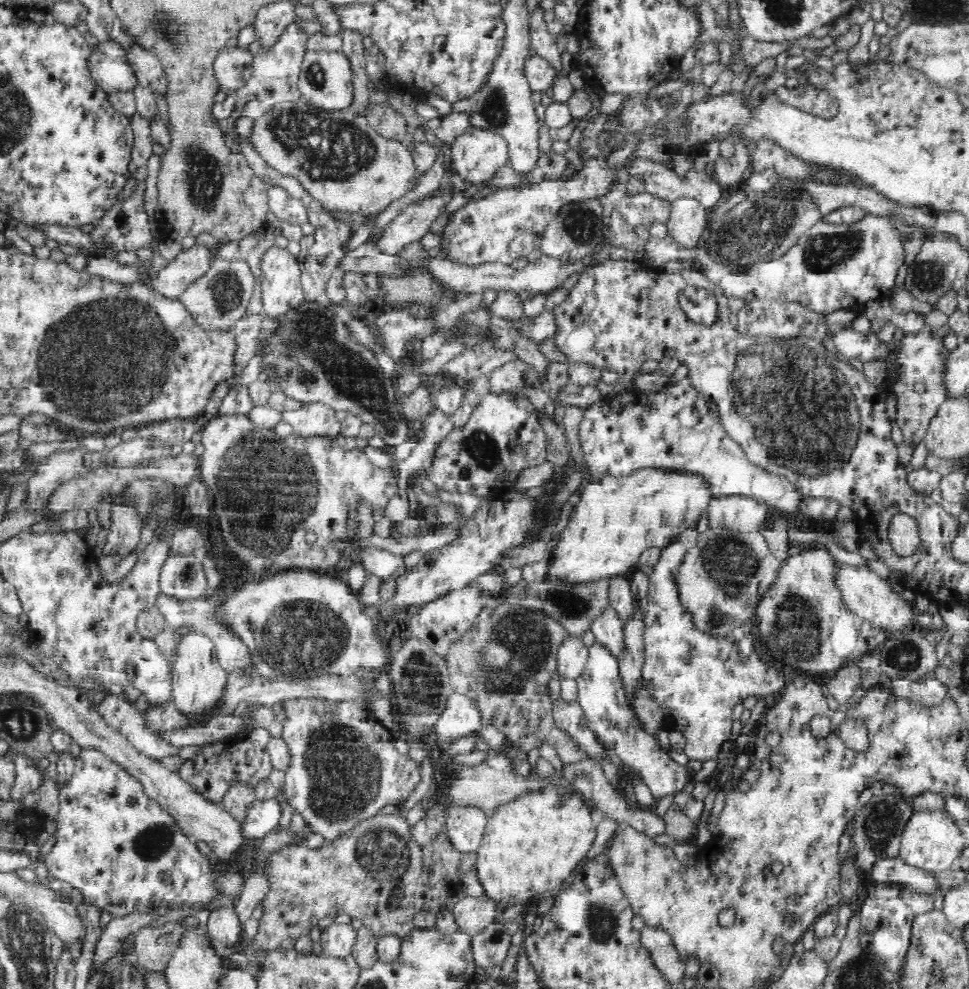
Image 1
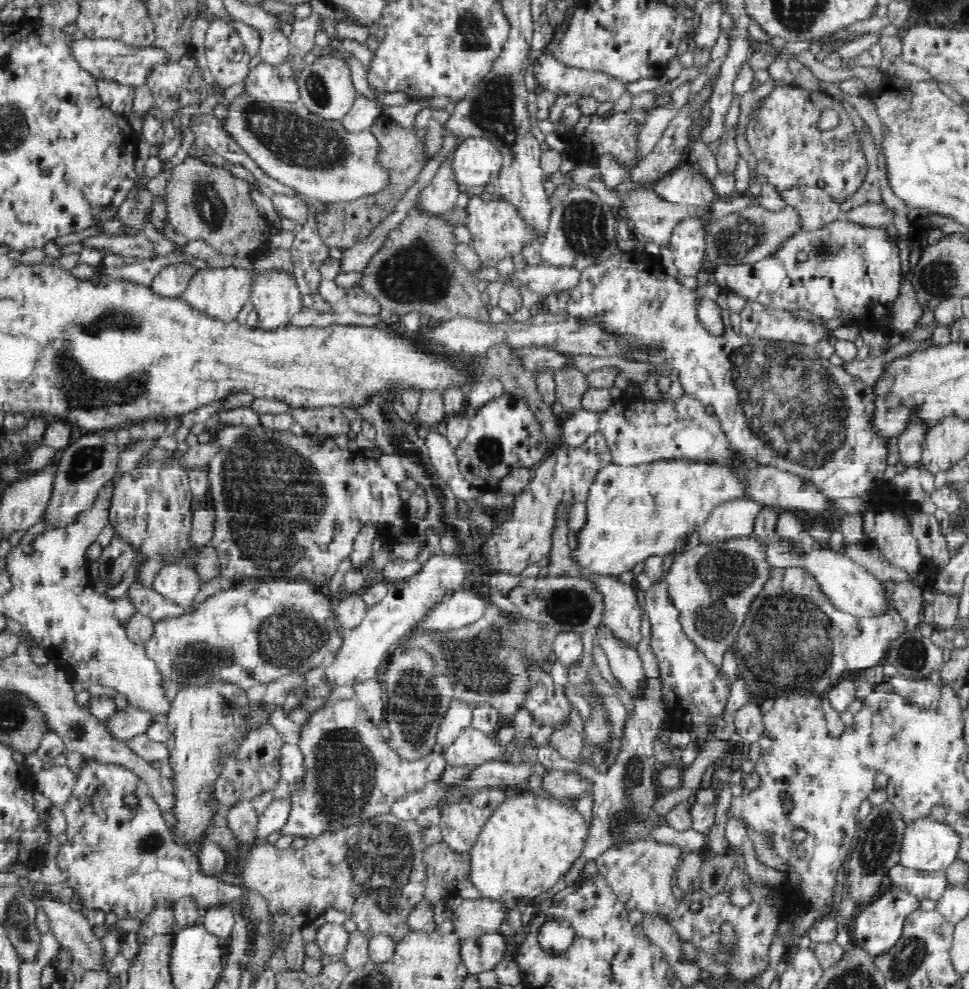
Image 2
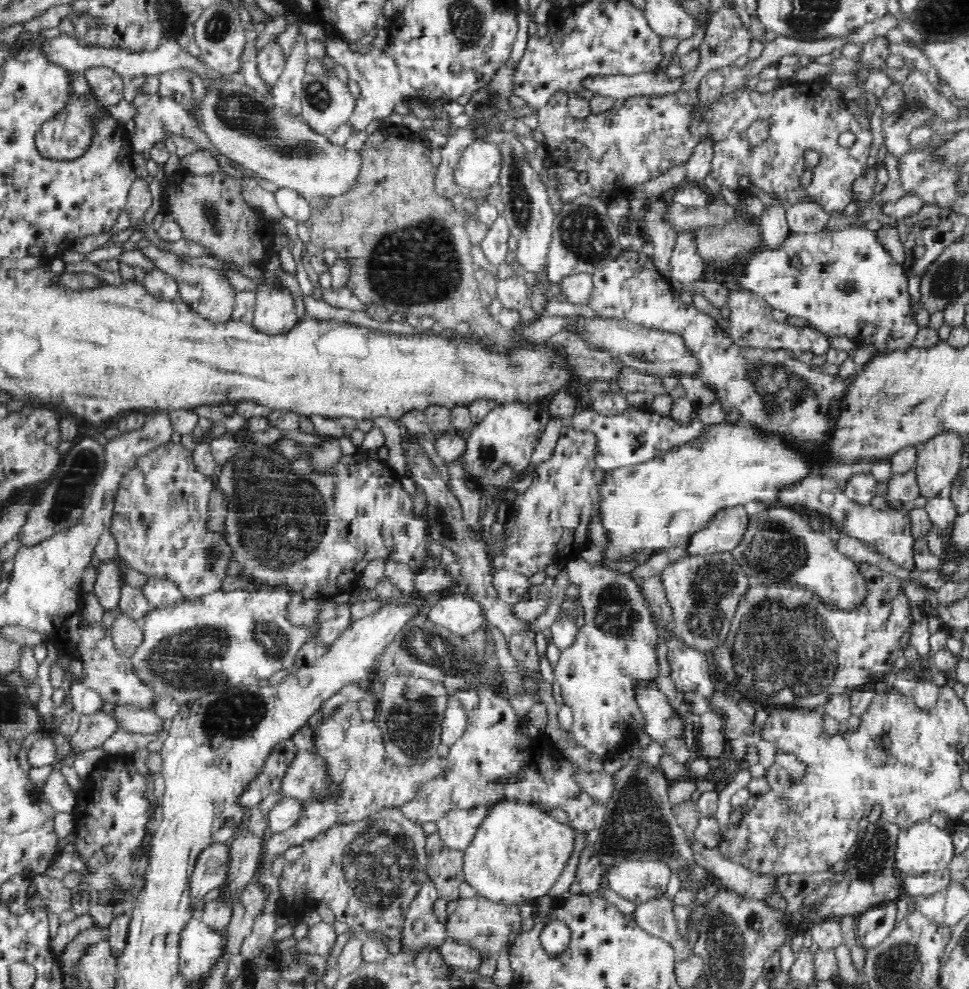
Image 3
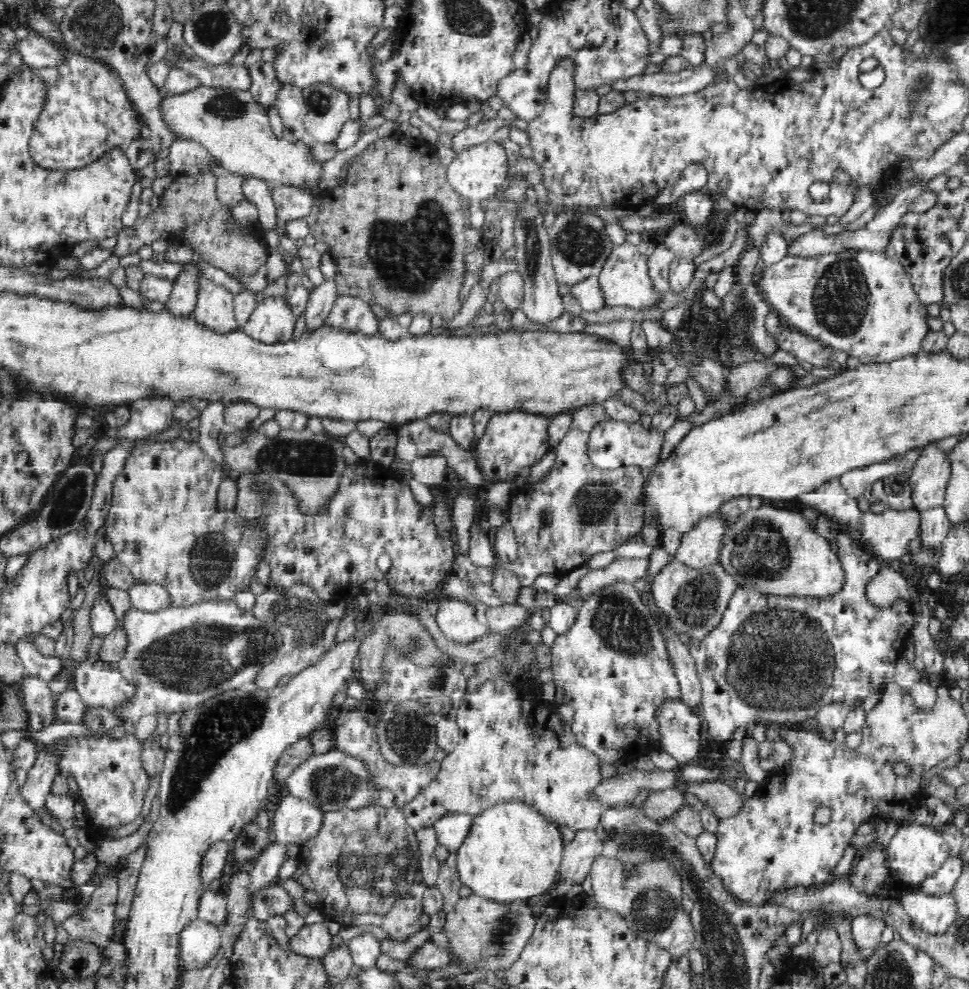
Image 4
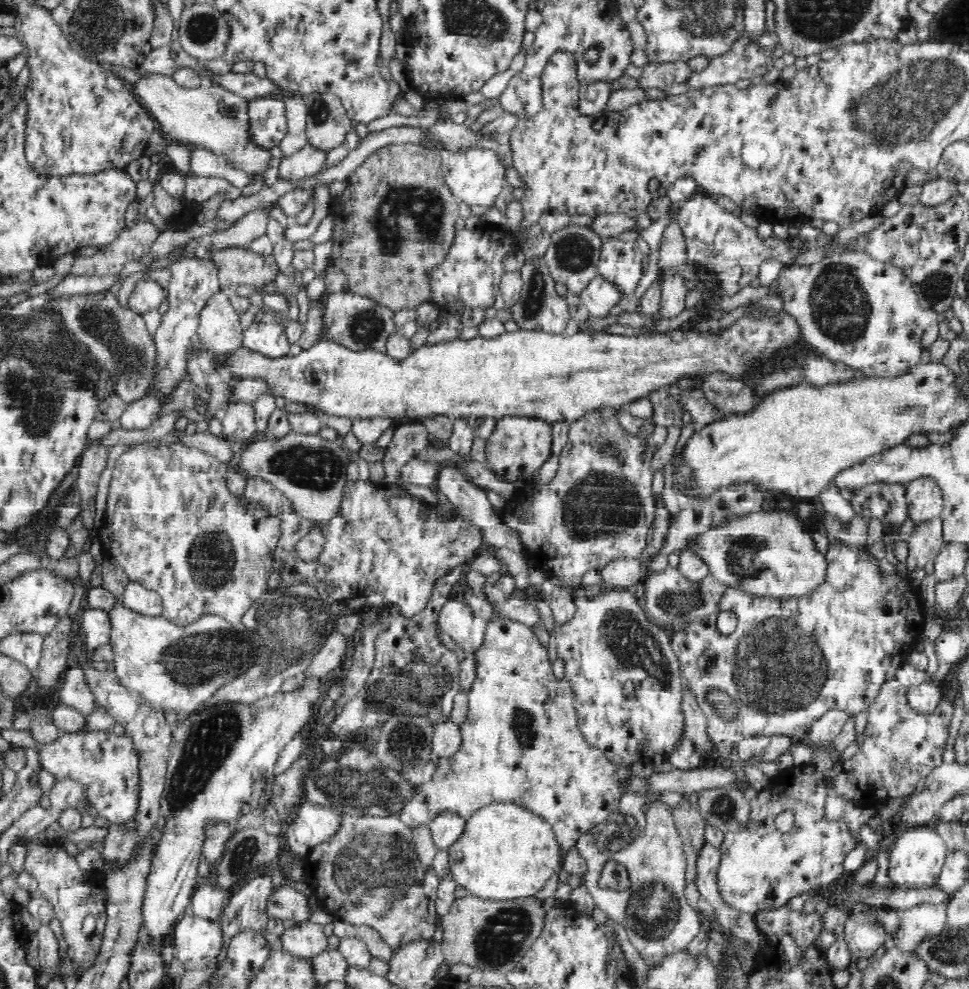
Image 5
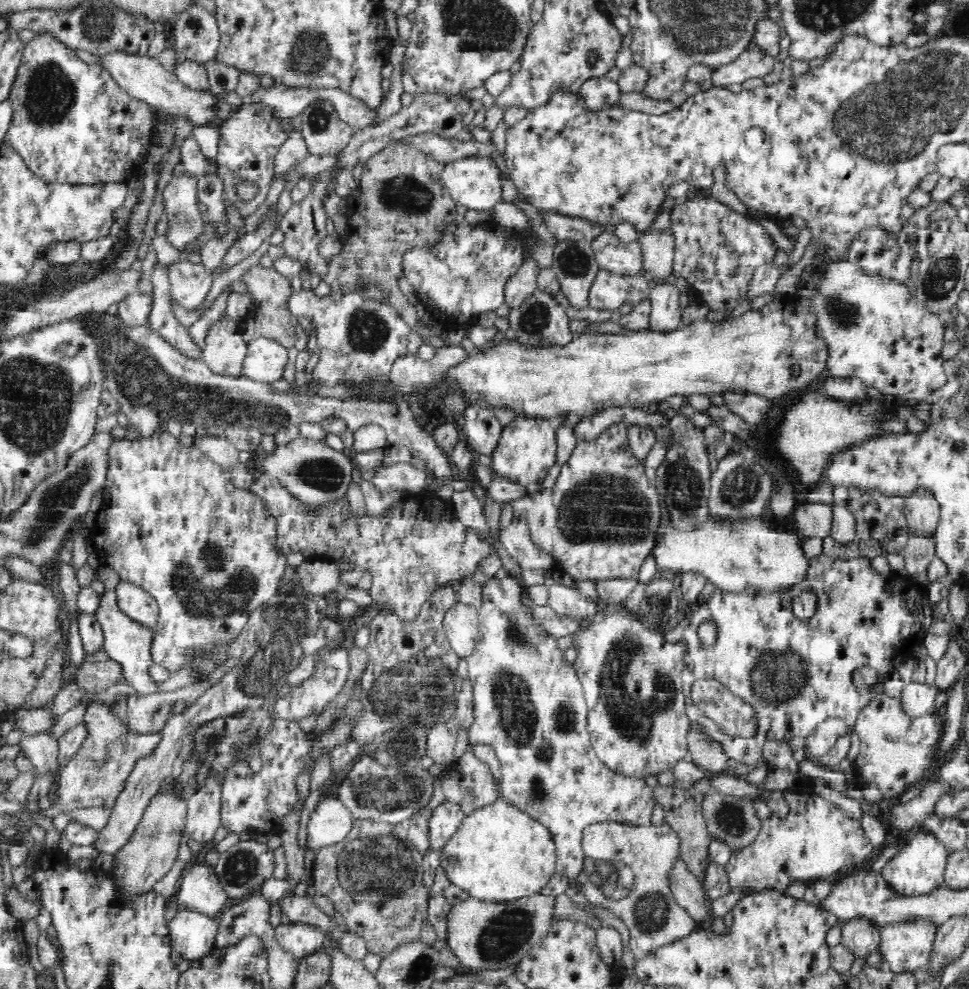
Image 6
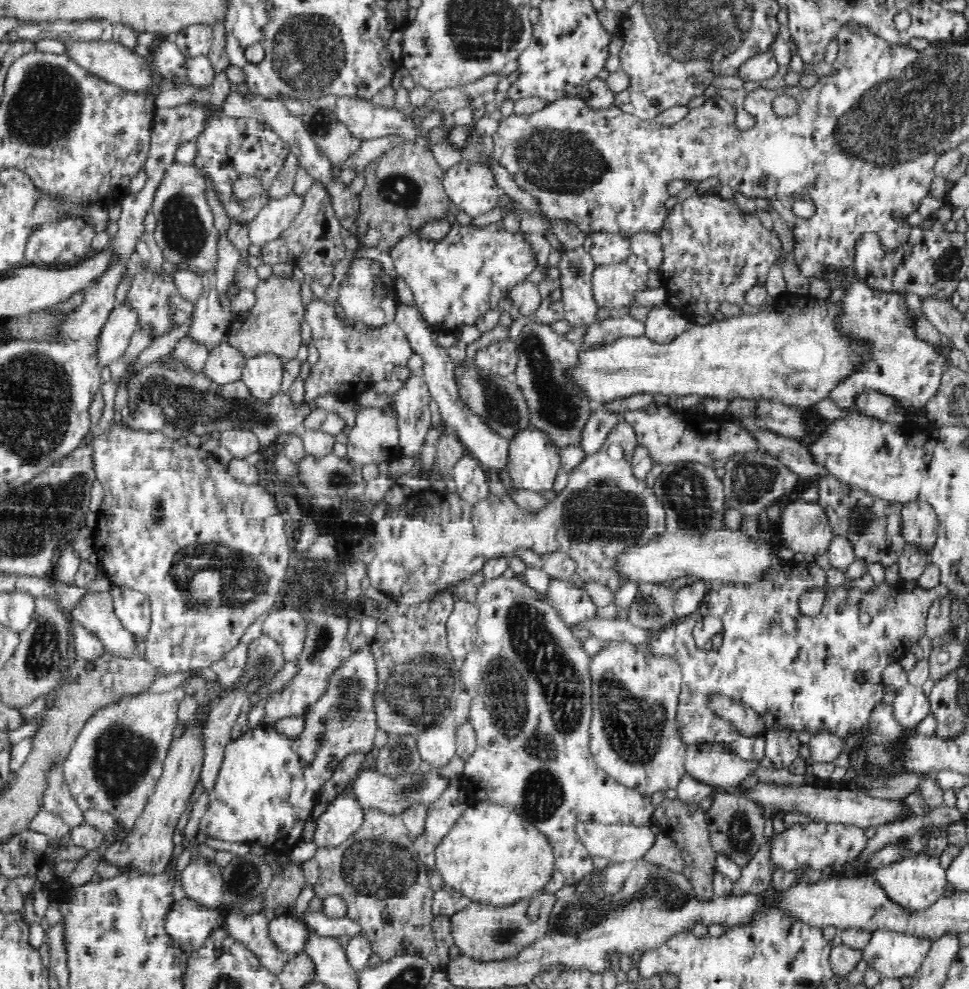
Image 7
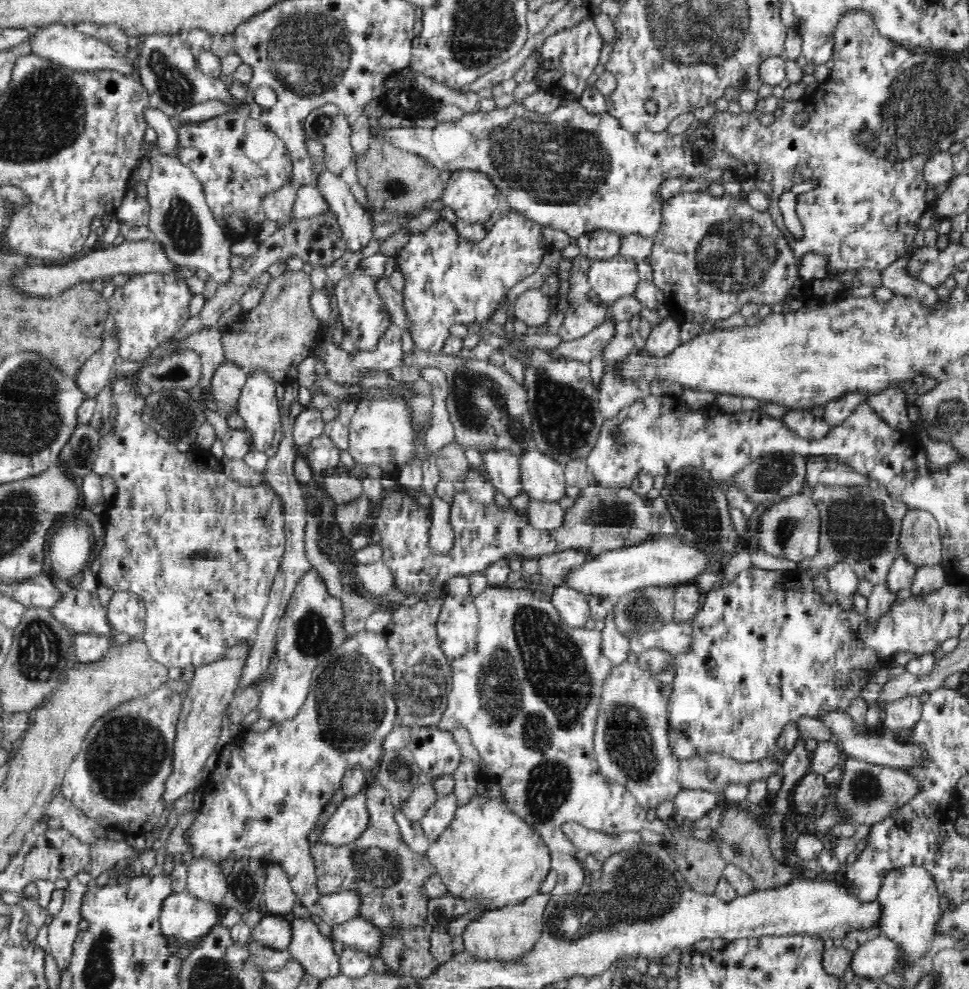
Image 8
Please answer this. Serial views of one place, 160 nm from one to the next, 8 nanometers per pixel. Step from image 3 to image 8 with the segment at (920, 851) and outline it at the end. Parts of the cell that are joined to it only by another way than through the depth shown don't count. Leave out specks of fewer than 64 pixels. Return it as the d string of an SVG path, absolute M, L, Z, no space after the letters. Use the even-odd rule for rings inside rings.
M902 866L895 870L890 870L882 882L877 900L882 905L883 920L881 921L880 932L886 934L889 938L896 939L902 945L902 955L906 959L906 970L912 968L922 956L926 955L932 946L934 938L934 926L938 922L941 914L940 902L941 895L937 888L937 880L933 876L933 872L924 866Z

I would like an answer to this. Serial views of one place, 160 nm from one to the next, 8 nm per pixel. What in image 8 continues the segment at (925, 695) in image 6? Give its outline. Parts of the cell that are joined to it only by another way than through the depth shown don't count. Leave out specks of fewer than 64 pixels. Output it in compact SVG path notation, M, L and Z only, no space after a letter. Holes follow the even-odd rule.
M905 696L890 701L883 713L880 728L900 731L902 728L912 729L921 718L923 703L918 696Z

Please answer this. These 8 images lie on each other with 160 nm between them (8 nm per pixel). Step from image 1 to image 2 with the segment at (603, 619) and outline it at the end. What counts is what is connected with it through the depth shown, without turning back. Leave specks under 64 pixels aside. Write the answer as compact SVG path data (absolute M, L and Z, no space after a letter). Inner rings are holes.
M604 621L593 631L595 641L606 654L612 674L622 688L632 696L637 695L643 687L645 672L642 668L637 646L618 637Z

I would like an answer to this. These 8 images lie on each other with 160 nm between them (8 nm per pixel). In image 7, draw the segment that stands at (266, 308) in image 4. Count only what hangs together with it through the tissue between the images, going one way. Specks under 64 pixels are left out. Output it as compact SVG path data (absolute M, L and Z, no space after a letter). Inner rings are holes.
M262 353L247 359L241 380L250 388L255 398L268 404L274 395L281 392L284 371L282 357L276 353Z

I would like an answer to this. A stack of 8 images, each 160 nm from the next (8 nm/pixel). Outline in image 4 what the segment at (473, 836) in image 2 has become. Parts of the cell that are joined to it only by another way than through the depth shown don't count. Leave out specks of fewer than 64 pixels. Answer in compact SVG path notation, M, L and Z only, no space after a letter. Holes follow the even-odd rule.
M448 813L442 818L438 818L433 826L437 842L448 851L457 852L470 834L474 818L474 815L468 813Z

